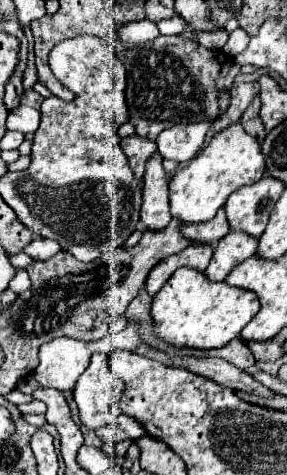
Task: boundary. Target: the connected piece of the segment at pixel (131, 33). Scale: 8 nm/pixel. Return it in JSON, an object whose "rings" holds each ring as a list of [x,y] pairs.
{"rings":[[[142,19],[136,23],[126,23],[122,27],[118,27],[118,37],[124,45],[138,45],[138,43],[148,43],[154,41],[160,35],[158,27],[154,21]]]}

